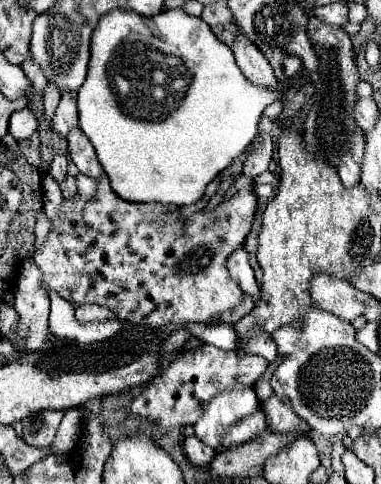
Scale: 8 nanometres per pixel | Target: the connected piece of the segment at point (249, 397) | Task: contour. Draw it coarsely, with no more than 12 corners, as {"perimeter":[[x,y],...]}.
{"perimeter":[[252,387],[224,391],[204,407],[196,437],[222,449],[228,427],[252,415]]}

